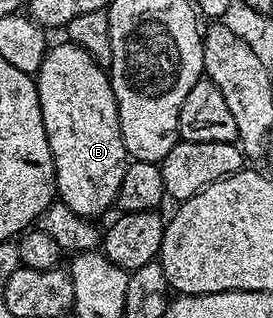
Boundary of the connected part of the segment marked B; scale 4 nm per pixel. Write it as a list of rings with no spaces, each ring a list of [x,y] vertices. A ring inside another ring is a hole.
[[[64,40],[61,41],[61,46],[54,45],[45,53],[44,58],[41,60],[41,66],[34,77],[36,79],[36,91],[40,97],[40,107],[42,108],[42,120],[46,128],[46,140],[50,144],[50,152],[52,153],[52,163],[56,169],[56,192],[61,203],[64,203],[72,210],[89,220],[95,219],[95,214],[100,214],[109,205],[110,207],[116,201],[116,192],[122,182],[122,176],[126,172],[128,163],[128,150],[124,146],[122,140],[122,132],[120,131],[120,121],[118,120],[118,104],[116,97],[112,91],[112,79],[109,71],[105,67],[100,66],[88,53],[78,46],[72,45],[71,42]]]

